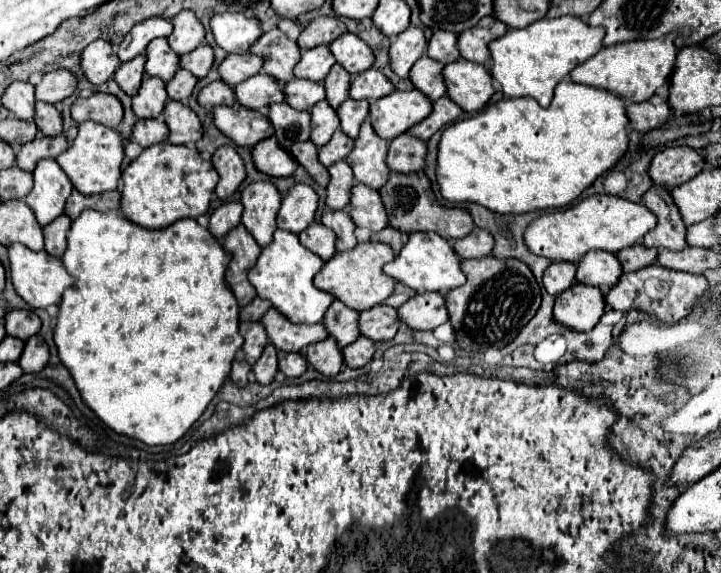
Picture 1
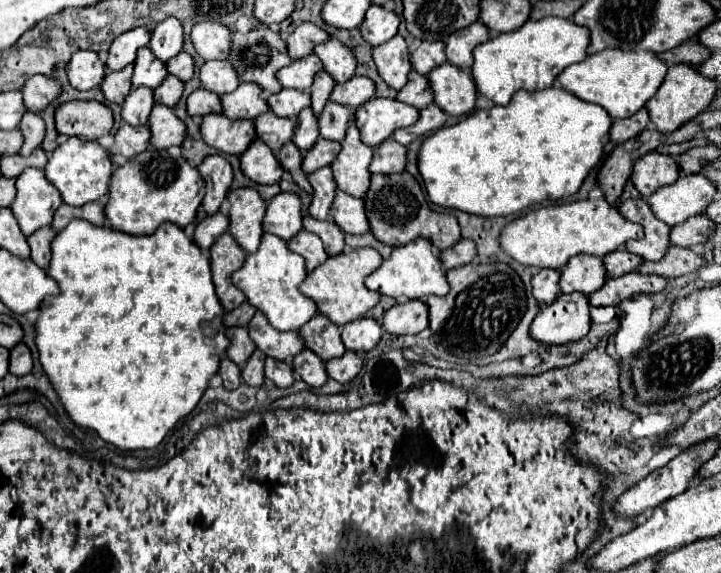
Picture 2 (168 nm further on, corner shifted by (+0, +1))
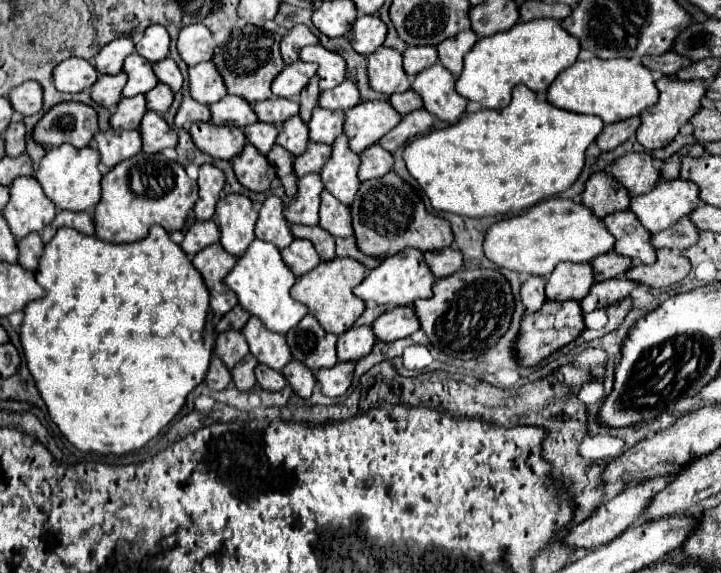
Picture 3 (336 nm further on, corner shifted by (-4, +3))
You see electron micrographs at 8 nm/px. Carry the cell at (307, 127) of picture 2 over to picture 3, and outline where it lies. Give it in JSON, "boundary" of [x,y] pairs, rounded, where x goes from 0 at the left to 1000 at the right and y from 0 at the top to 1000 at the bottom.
{"boundary":[[[406,202],[390,216],[384,251],[398,258],[406,272],[415,272],[417,265],[423,265],[423,258],[429,251],[426,234],[429,234],[429,227],[426,227],[426,216],[417,209],[417,202]]]}

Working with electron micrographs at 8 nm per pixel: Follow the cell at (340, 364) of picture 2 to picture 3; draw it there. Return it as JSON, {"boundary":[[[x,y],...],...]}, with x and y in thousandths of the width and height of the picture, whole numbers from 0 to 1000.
{"boundary":[[[470,632],[462,642],[448,642],[437,649],[440,667],[445,670],[445,684],[451,691],[473,691],[490,667],[490,632]]]}

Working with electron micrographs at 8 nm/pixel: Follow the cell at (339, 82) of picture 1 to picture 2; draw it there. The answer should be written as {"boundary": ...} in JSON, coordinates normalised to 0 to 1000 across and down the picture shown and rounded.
{"boundary":[[[442,122],[437,129],[437,143],[431,150],[431,192],[434,192],[434,199],[445,199],[448,185],[456,178],[456,164],[462,154],[465,154],[462,136],[456,136],[456,129]]]}

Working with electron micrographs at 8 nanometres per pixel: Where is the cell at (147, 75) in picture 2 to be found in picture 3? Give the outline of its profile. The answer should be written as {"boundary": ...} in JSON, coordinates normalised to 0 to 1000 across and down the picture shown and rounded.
{"boundary":[[[179,94],[173,101],[171,122],[176,126],[179,140],[171,154],[171,168],[190,168],[190,164],[201,164],[209,154],[218,150],[218,133],[212,133],[212,108],[201,105],[198,98],[190,94]]]}

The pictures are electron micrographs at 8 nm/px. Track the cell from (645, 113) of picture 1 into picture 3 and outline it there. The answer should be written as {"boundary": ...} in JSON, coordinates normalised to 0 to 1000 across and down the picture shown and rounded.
{"boundary":[[[878,202],[872,209],[842,216],[825,248],[828,248],[828,255],[834,262],[850,262],[859,251],[864,251],[872,237],[878,237],[883,230],[886,216],[889,216],[889,206],[886,202]]]}

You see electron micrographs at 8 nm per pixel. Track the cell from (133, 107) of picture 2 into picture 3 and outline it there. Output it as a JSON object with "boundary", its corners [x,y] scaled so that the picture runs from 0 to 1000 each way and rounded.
{"boundary":[[[190,164],[184,171],[171,171],[162,182],[162,195],[154,202],[157,223],[171,223],[171,227],[190,227],[196,216],[196,202],[201,202],[204,182],[201,168]]]}

